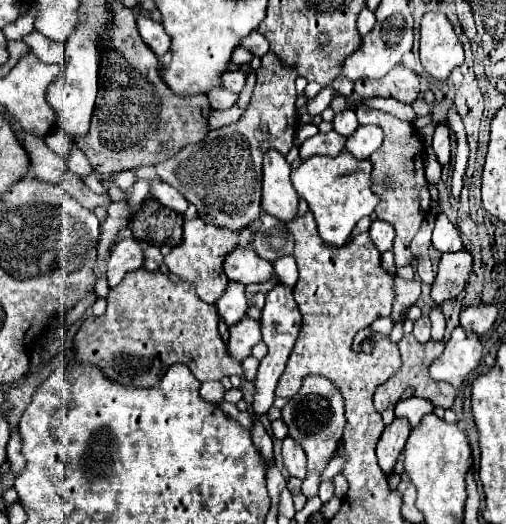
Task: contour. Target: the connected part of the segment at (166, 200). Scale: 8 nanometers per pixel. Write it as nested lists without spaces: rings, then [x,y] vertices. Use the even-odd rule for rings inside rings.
[[[152,179],[150,181],[150,195],[164,207],[176,211],[176,213],[184,213],[186,207],[188,207],[188,201],[168,183],[164,181],[158,181],[158,179]]]

